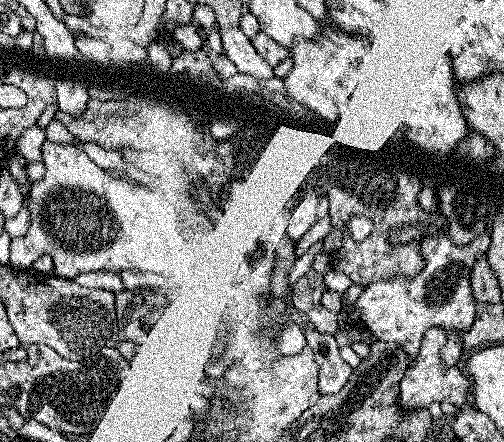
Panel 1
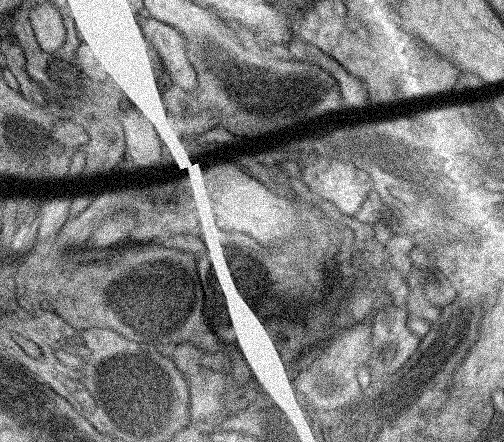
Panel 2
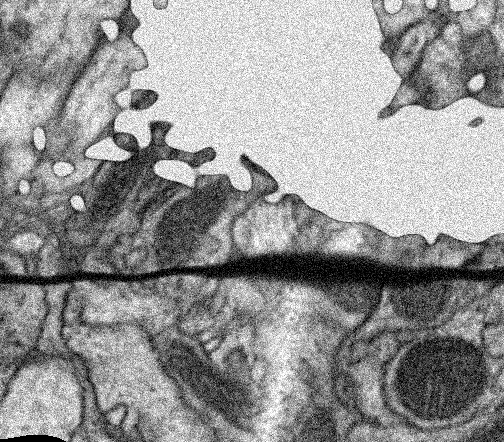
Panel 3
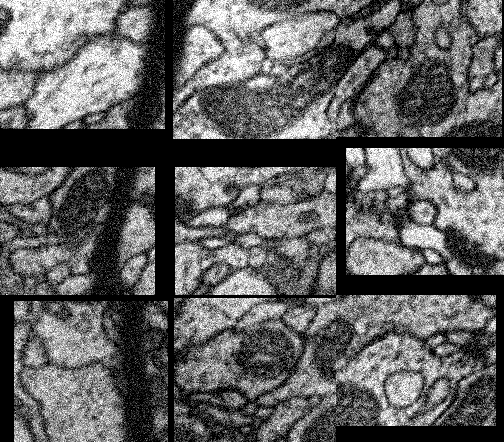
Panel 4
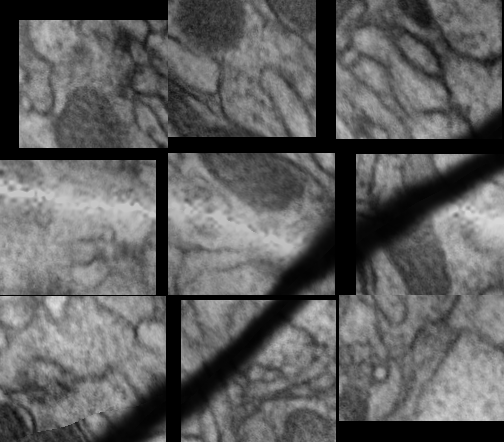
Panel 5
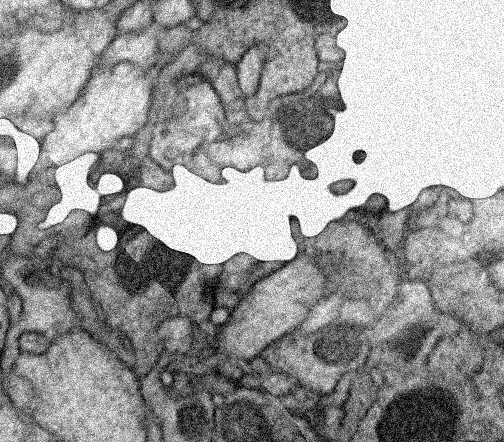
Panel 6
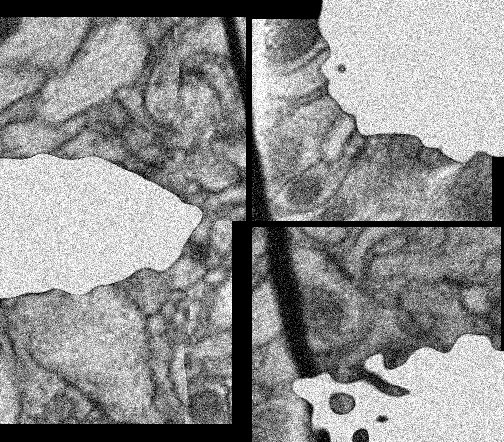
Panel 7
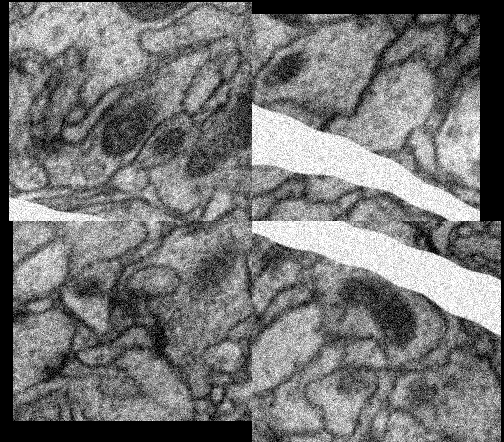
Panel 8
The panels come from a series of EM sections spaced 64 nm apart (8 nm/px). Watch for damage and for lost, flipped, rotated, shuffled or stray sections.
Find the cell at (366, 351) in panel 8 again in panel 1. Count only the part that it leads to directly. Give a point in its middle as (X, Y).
(110, 280)

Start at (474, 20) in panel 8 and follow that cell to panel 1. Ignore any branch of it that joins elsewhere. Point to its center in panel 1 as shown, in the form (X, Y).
(274, 55)

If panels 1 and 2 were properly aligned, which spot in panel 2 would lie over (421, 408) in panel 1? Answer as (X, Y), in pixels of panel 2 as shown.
(484, 395)

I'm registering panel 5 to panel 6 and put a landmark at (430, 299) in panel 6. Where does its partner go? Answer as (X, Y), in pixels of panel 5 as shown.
(137, 342)

